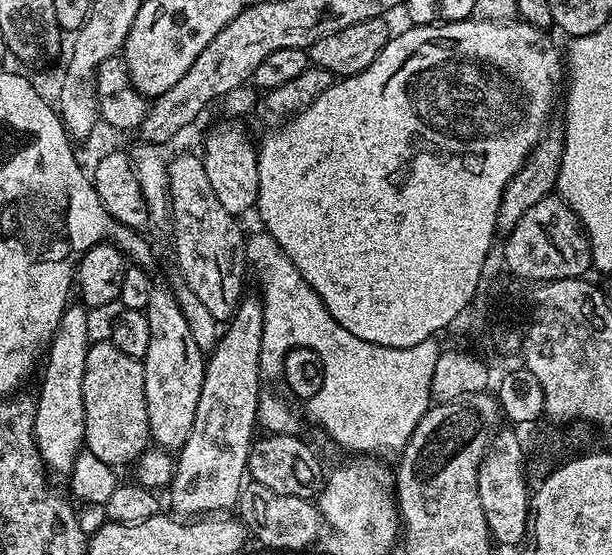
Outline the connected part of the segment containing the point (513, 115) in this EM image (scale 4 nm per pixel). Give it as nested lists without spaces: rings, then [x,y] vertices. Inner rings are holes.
[[[477,17],[469,19],[461,19],[459,23],[435,23],[433,25],[410,25],[407,31],[395,34],[389,41],[388,45],[384,45],[384,49],[380,49],[380,53],[376,57],[376,61],[372,61],[372,65],[368,65],[368,69],[364,69],[359,75],[347,75],[339,78],[328,89],[324,89],[324,93],[320,93],[320,97],[316,97],[316,101],[312,101],[310,107],[306,107],[302,111],[297,112],[293,117],[287,118],[286,123],[279,131],[274,131],[267,137],[263,143],[257,148],[258,152],[258,168],[260,169],[260,193],[258,194],[258,202],[256,204],[256,215],[262,218],[261,226],[270,234],[272,238],[280,245],[280,249],[286,256],[294,262],[296,269],[300,269],[300,273],[304,277],[304,281],[308,281],[308,285],[312,285],[312,289],[324,301],[324,305],[328,309],[328,313],[332,313],[332,317],[344,329],[348,329],[355,337],[360,337],[363,341],[375,343],[376,345],[394,346],[394,347],[410,347],[418,345],[425,339],[437,336],[437,331],[442,331],[458,314],[461,316],[467,310],[473,295],[477,291],[479,284],[483,282],[482,266],[486,263],[486,254],[490,251],[490,246],[496,240],[496,213],[500,209],[500,197],[504,193],[504,189],[508,185],[508,181],[512,181],[515,173],[524,165],[524,161],[530,155],[538,140],[542,138],[547,130],[548,124],[551,122],[550,110],[554,107],[554,94],[558,91],[558,82],[564,79],[564,59],[554,48],[554,43],[549,39],[547,32],[543,28],[536,27],[532,23],[523,23],[521,21],[487,21]]]

